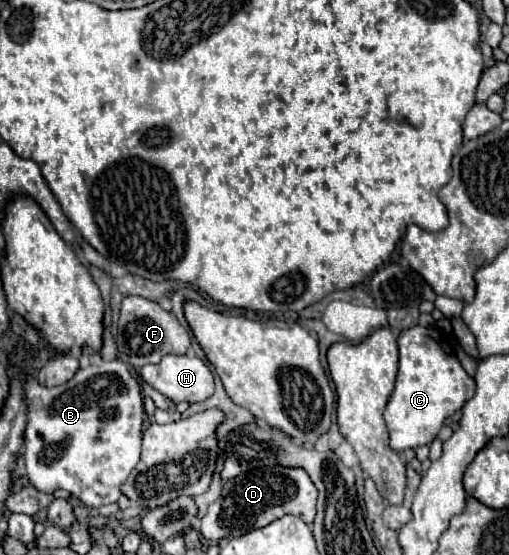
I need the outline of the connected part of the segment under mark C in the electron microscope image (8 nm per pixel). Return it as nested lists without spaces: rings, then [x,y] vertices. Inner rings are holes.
[[[413,326],[409,330],[403,330],[399,334],[399,374],[395,382],[395,390],[387,402],[385,408],[385,424],[391,438],[391,448],[401,452],[405,448],[417,448],[423,444],[431,444],[437,432],[441,430],[443,422],[475,394],[475,380],[463,370],[461,362],[453,354],[451,346],[445,340],[437,340],[431,336],[431,332],[423,326]]]

